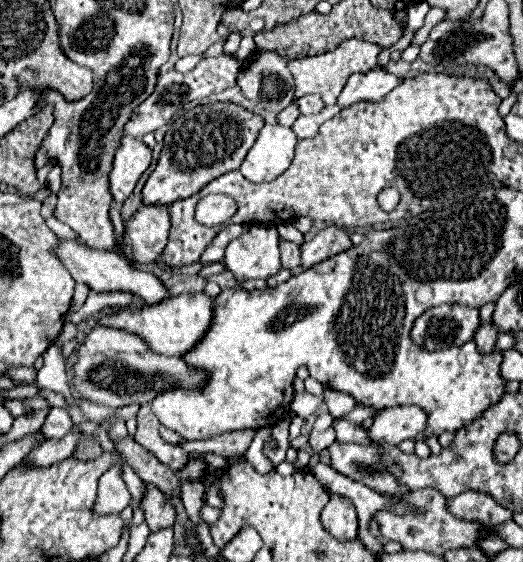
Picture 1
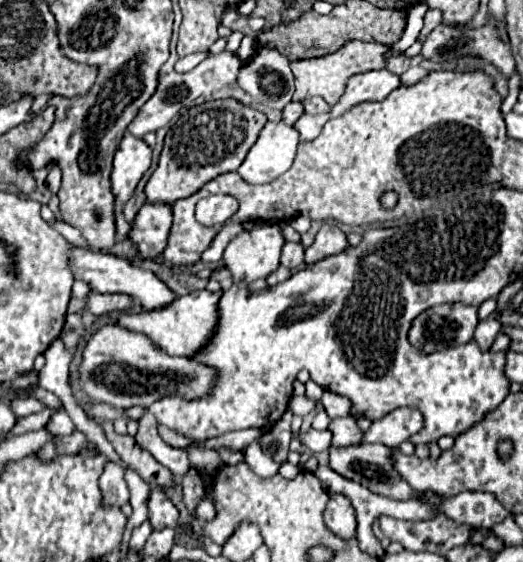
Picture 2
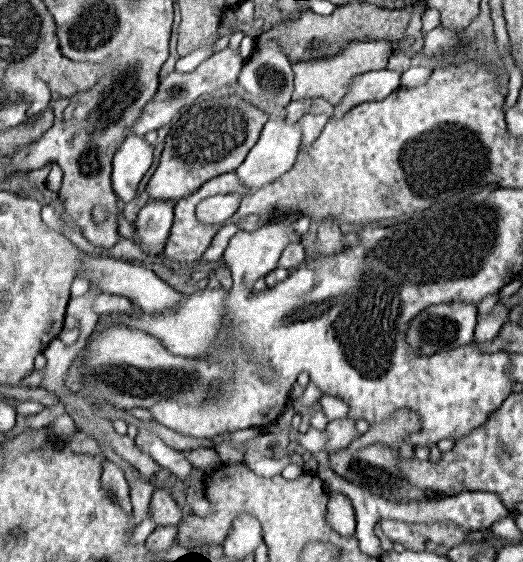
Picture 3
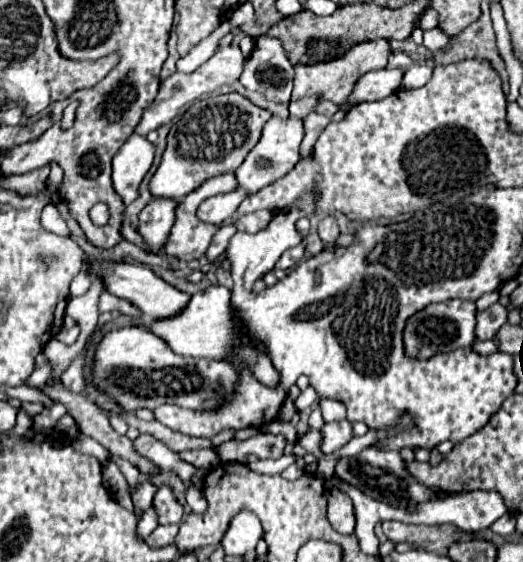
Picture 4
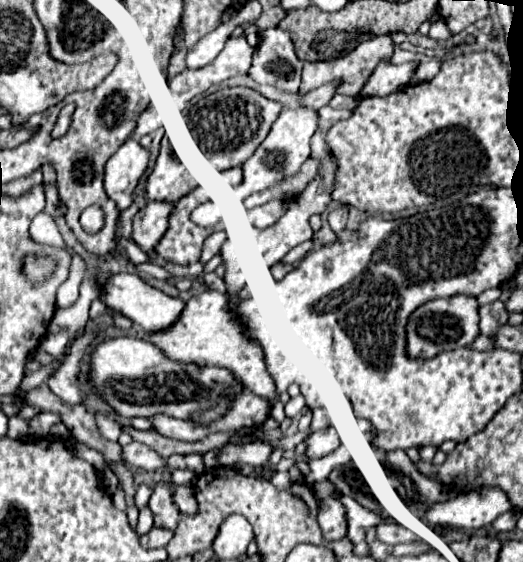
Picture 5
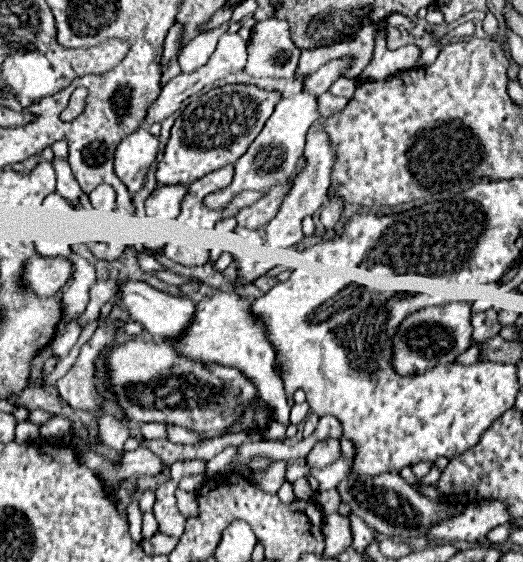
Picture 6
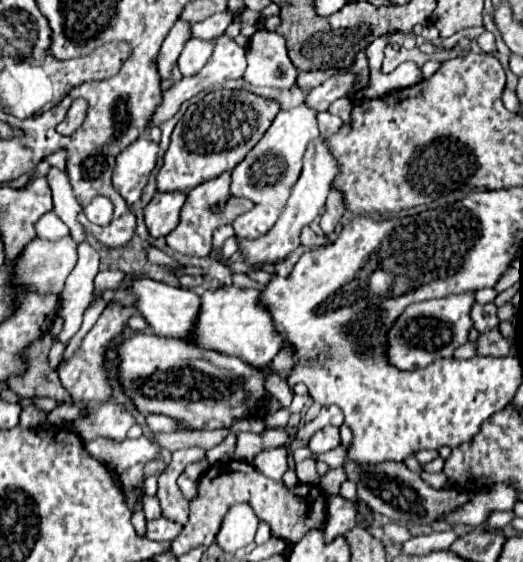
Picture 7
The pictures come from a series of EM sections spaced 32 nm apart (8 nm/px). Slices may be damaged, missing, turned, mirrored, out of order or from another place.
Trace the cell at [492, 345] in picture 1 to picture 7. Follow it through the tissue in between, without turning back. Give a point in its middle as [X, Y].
[485, 318]

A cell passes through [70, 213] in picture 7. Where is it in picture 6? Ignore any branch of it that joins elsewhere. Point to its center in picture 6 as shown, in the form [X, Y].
[67, 185]

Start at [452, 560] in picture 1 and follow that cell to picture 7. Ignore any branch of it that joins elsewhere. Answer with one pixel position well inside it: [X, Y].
[484, 549]

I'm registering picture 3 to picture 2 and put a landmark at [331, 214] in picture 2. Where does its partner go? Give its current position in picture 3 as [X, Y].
[331, 214]

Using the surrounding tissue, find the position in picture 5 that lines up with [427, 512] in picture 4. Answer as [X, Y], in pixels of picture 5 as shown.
[430, 510]

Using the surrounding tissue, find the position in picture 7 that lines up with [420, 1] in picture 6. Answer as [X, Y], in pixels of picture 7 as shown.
[416, 19]

